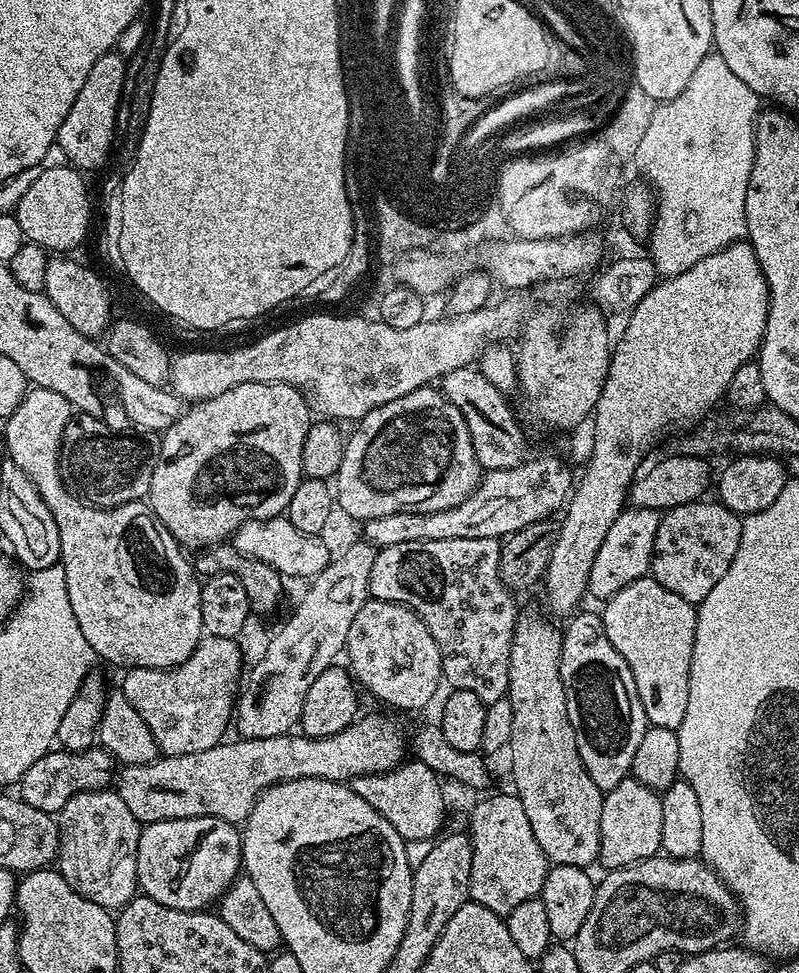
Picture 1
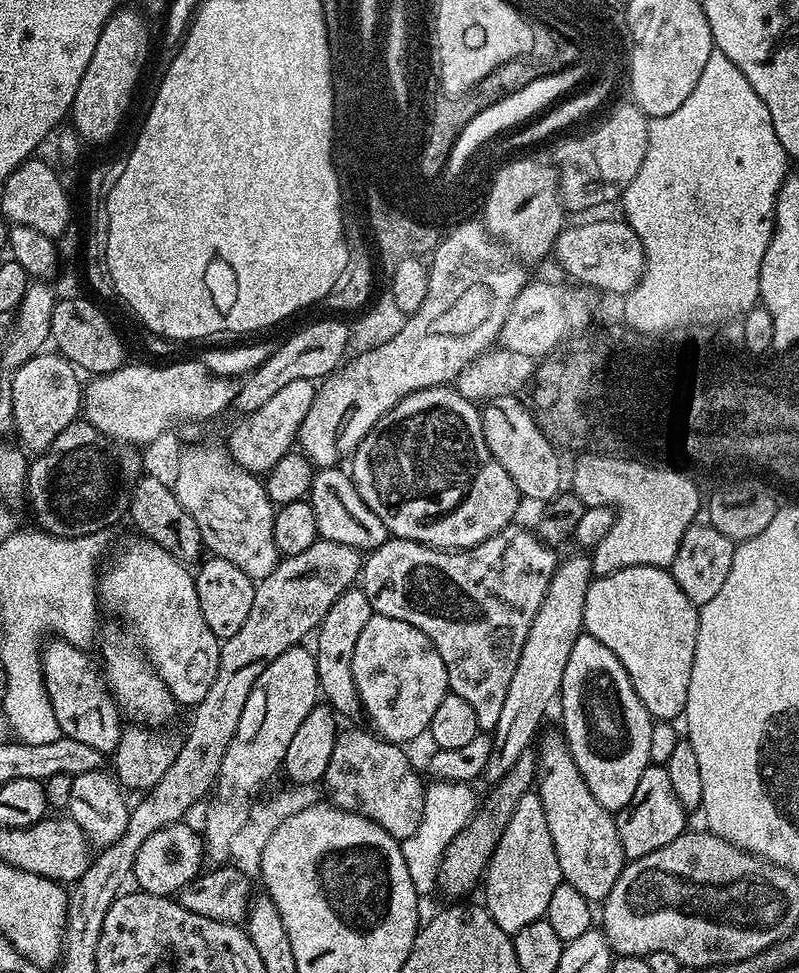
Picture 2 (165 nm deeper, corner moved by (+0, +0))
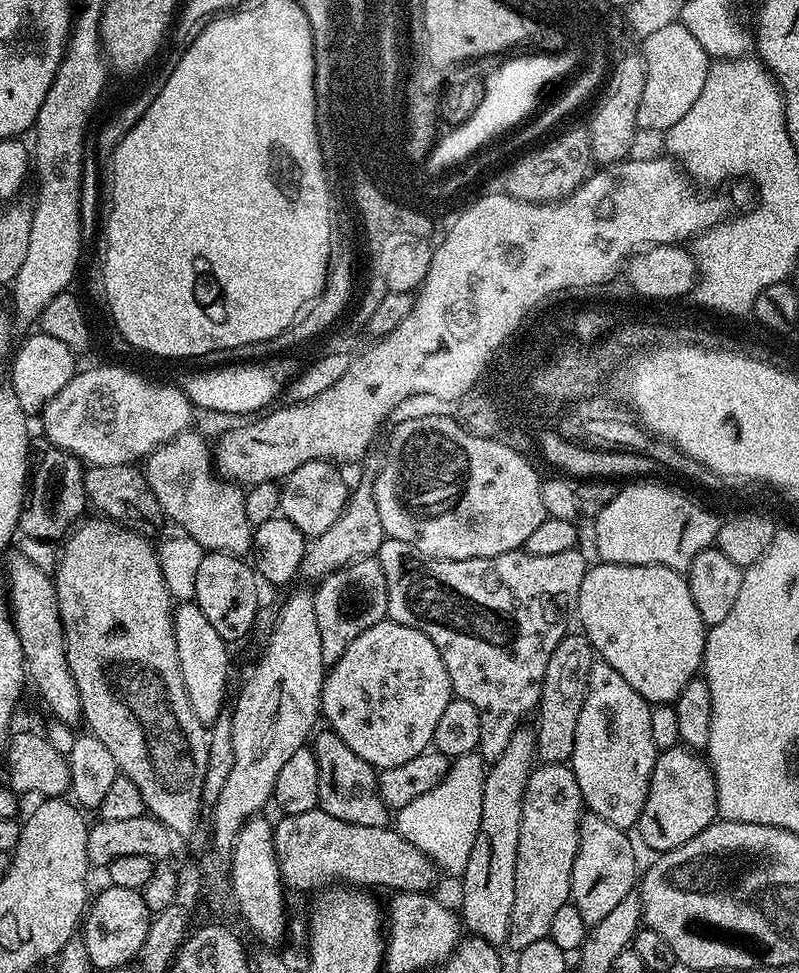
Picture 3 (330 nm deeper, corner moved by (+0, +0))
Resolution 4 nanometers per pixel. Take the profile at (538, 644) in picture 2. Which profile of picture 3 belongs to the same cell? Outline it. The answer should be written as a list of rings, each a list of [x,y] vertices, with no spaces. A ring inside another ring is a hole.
[[[521,726],[517,728],[516,733],[510,738],[510,742],[506,742],[506,750],[502,750],[502,754],[497,760],[491,761],[490,767],[484,774],[484,785],[482,786],[482,822],[478,826],[478,838],[474,838],[474,850],[470,850],[470,862],[466,862],[466,870],[460,884],[460,904],[464,907],[462,911],[462,924],[465,929],[473,937],[484,939],[486,942],[500,946],[505,943],[510,934],[510,914],[514,911],[514,866],[518,866],[518,830],[522,830],[522,798],[526,794],[526,786],[528,779],[532,773],[534,765],[538,760],[538,749],[536,746],[536,734],[531,727]]]

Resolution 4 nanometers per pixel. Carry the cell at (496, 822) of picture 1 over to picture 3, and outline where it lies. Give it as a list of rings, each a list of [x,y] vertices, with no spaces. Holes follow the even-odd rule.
[[[567,763],[533,767],[522,798],[522,830],[518,830],[518,866],[514,866],[514,911],[506,941],[519,954],[539,940],[548,939],[550,922],[572,894],[574,858],[580,845],[580,817],[584,799]]]

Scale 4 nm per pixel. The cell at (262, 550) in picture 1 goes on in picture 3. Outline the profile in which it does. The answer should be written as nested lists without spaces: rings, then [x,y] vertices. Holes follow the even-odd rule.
[[[189,430],[178,434],[170,442],[160,444],[146,458],[142,471],[148,480],[150,490],[154,490],[154,498],[162,506],[165,517],[177,524],[177,529],[182,530],[183,535],[194,538],[203,548],[209,552],[225,552],[231,556],[247,557],[252,550],[252,533],[254,526],[246,514],[246,502],[244,501],[245,489],[235,482],[229,482],[221,478],[214,471],[214,452],[209,441],[195,430]]]

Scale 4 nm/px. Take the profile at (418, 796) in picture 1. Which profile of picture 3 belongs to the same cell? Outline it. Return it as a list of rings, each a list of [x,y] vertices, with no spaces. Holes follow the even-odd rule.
[[[317,731],[310,744],[312,753],[318,758],[319,808],[326,814],[334,814],[334,818],[342,818],[342,822],[354,822],[354,826],[387,825],[390,809],[380,797],[377,769],[370,762],[362,762],[362,758],[358,758],[358,754],[354,754],[336,732],[323,731]]]

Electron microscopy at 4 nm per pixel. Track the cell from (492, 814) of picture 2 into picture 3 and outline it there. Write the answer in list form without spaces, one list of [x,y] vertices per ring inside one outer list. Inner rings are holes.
[[[565,634],[562,642],[554,646],[550,662],[546,662],[546,674],[540,683],[540,707],[535,717],[534,731],[538,756],[546,764],[563,764],[574,754],[574,730],[578,730],[578,714],[582,714],[582,702],[588,689],[588,675],[594,663],[592,643],[583,634]]]

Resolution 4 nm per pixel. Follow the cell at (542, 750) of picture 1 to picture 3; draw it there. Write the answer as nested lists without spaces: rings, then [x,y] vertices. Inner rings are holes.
[[[584,814],[580,817],[580,845],[578,854],[574,858],[574,870],[572,871],[572,894],[570,902],[582,914],[582,922],[589,926],[602,922],[622,898],[633,895],[638,884],[638,868],[636,872],[636,852],[628,841],[629,833],[625,829],[606,822],[606,818],[598,818],[591,814]]]

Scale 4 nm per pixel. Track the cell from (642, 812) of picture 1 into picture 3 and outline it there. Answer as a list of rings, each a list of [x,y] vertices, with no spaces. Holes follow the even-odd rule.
[[[683,746],[675,748],[665,748],[659,753],[654,762],[654,770],[650,774],[650,786],[646,794],[646,806],[642,806],[642,814],[640,815],[640,823],[638,825],[638,833],[640,832],[640,840],[648,848],[653,848],[653,853],[659,854],[661,852],[669,852],[678,846],[682,846],[686,842],[690,842],[690,838],[694,838],[698,834],[702,834],[702,830],[706,830],[710,825],[716,823],[718,813],[716,811],[716,779],[712,773],[712,766],[708,763],[707,759],[699,751]]]

